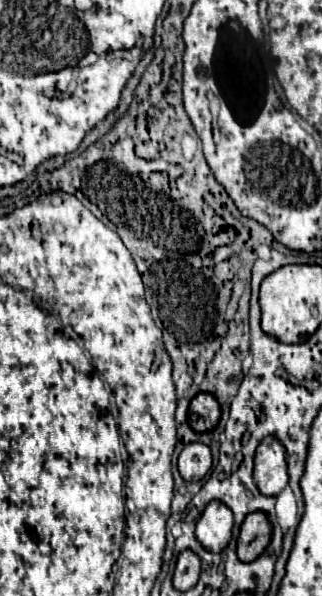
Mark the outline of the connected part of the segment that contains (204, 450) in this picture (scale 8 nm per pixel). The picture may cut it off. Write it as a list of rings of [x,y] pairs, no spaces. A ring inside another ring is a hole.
[[[193,442],[193,444],[185,446],[177,460],[183,480],[203,480],[205,474],[211,470],[211,464],[213,464],[211,450],[209,450],[209,446],[201,444],[201,442]]]

